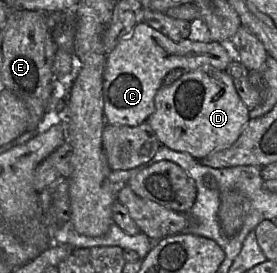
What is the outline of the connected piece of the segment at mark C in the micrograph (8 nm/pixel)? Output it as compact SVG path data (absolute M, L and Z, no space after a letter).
M137 23L131 33L121 39L106 57L102 87L105 123L135 127L145 122L154 112L154 97L162 86L164 77L173 69L180 68L188 72L201 67L213 67L220 71L225 71L233 60L233 54L229 53L229 50L226 50L219 42L211 41L205 43L191 39L174 42L147 24Z

